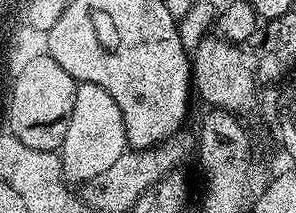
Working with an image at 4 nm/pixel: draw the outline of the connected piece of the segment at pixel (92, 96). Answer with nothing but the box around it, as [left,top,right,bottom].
[61,83,128,184]

